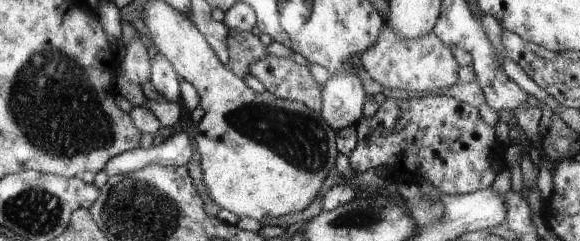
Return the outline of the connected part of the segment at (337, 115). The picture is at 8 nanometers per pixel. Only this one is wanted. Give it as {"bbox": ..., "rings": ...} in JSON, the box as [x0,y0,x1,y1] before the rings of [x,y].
{"bbox":[320,74,368,131],"rings":[[[357,74],[333,75],[322,88],[320,117],[334,131],[347,128],[364,116],[363,105],[368,99]]]}

